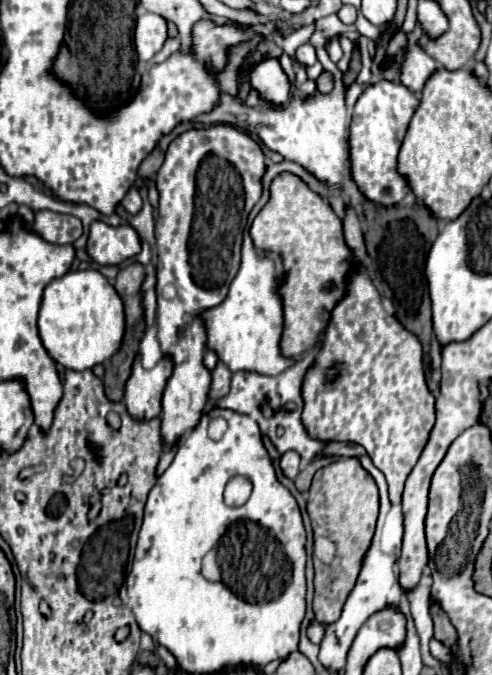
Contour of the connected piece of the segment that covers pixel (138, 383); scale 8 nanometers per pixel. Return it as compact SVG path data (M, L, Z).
M139 356L135 358L123 396L127 412L133 416L133 420L151 420L161 414L161 396L171 372L173 360L169 360L169 356L161 356L151 370L141 366Z

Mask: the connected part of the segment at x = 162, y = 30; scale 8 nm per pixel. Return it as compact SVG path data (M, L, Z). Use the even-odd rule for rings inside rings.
M141 14L135 22L135 48L141 62L151 60L167 40L167 20L157 14Z

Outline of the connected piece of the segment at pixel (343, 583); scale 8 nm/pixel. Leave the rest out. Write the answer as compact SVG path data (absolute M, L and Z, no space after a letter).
M339 458L315 472L313 484L309 488L307 512L311 516L315 534L329 538L337 546L337 554L333 562L327 566L327 572L315 574L315 598L313 598L313 612L317 622L331 624L341 616L343 604L357 582L363 556L373 540L373 530L379 516L377 484L357 458Z

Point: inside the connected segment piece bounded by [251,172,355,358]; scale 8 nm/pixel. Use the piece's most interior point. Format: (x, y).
(296, 222)

